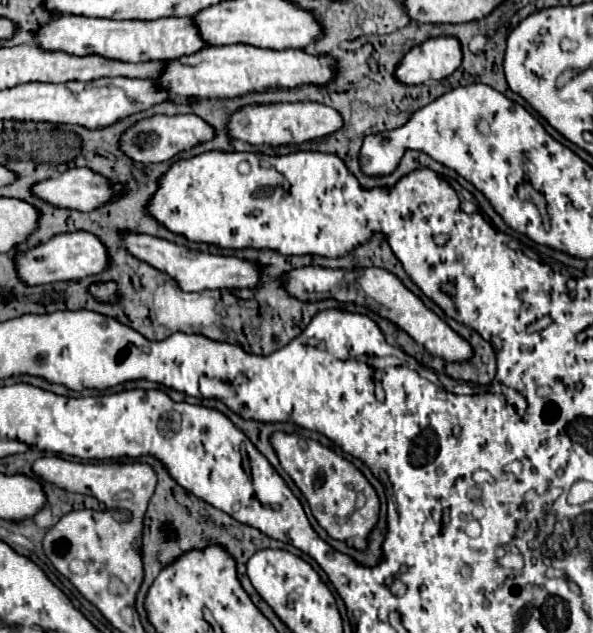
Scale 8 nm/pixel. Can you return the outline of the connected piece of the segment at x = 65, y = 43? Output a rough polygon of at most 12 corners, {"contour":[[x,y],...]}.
{"contour":[[66,16],[36,34],[44,50],[146,62],[208,44],[192,18]]}

